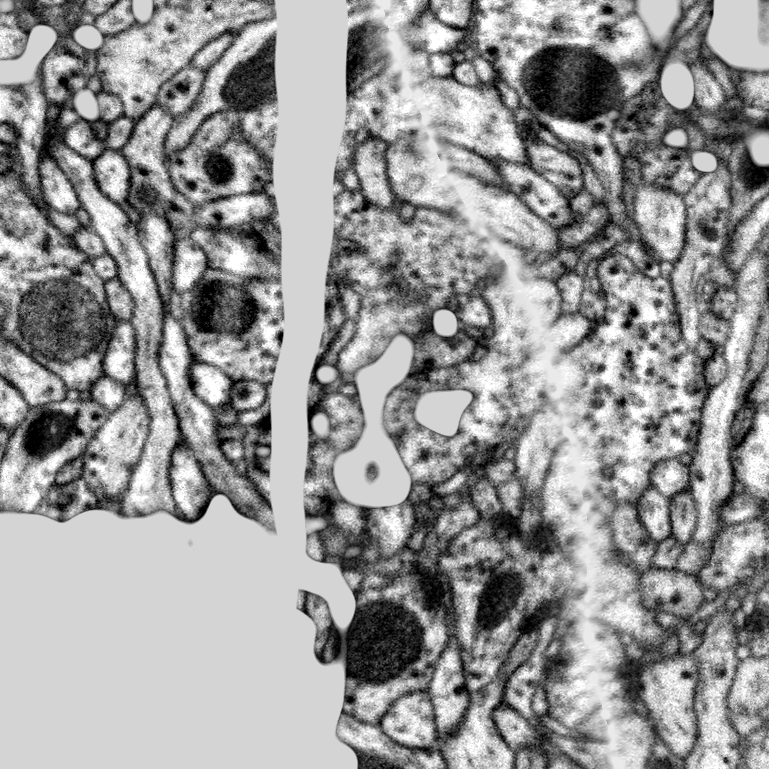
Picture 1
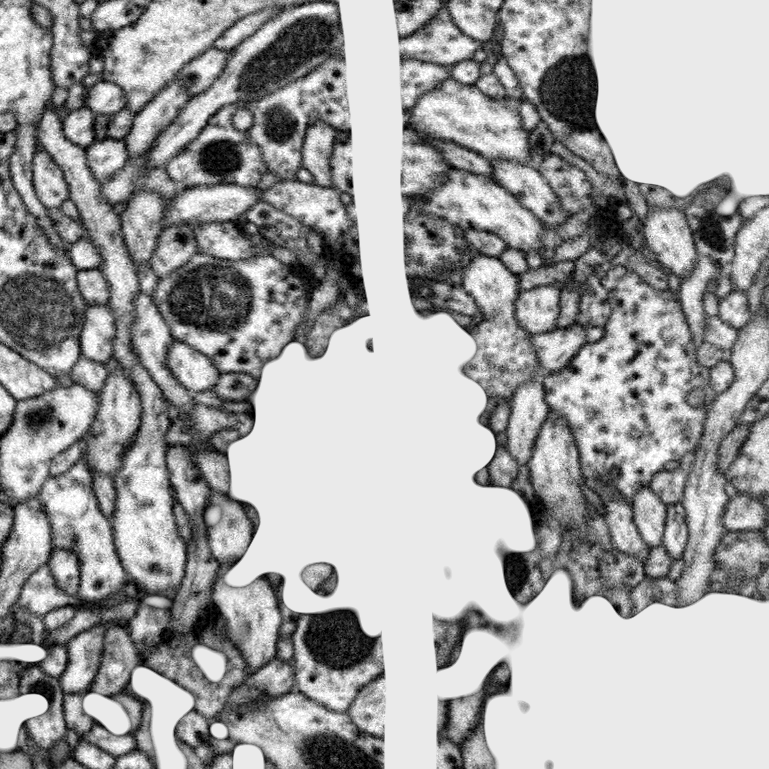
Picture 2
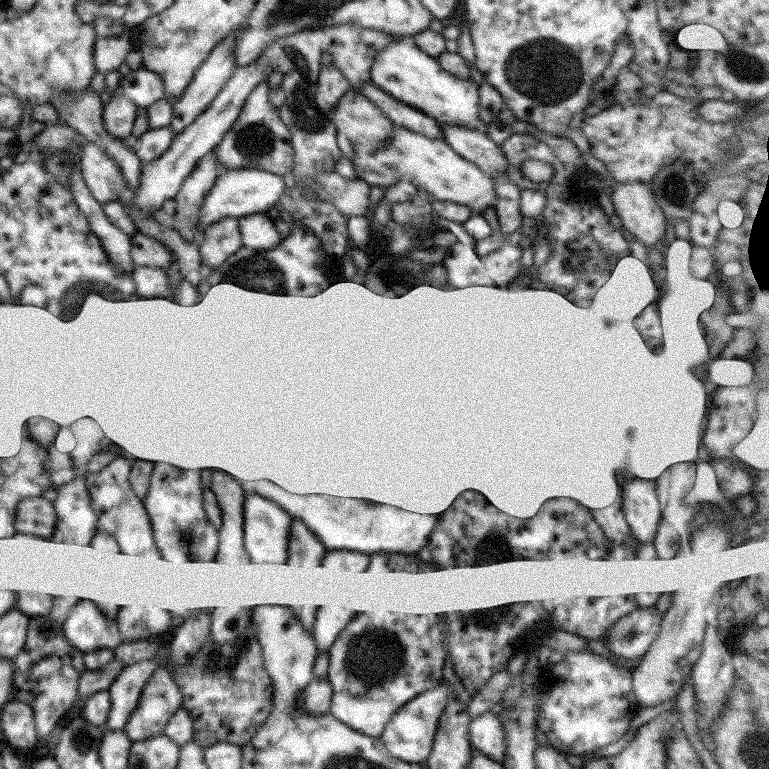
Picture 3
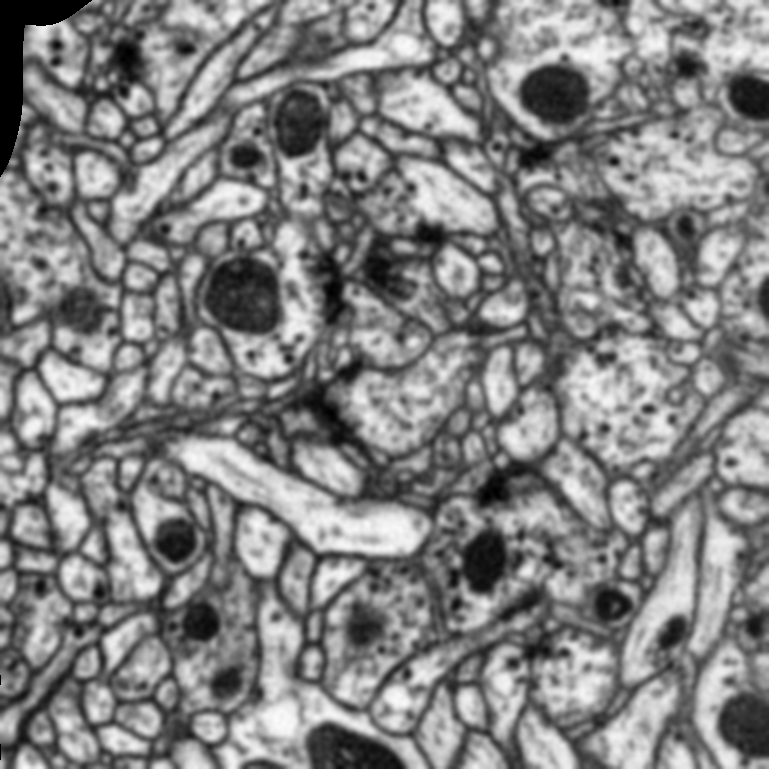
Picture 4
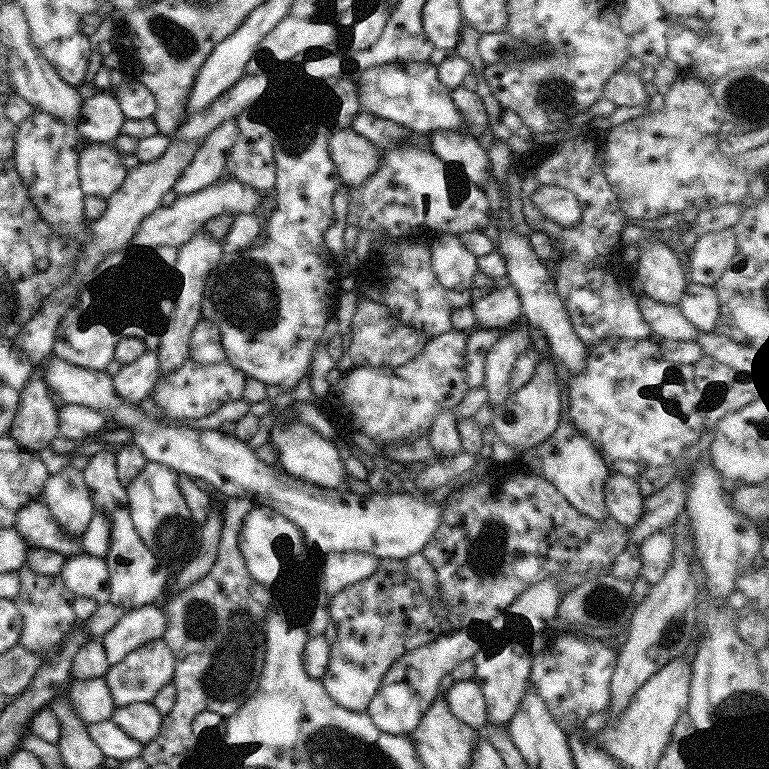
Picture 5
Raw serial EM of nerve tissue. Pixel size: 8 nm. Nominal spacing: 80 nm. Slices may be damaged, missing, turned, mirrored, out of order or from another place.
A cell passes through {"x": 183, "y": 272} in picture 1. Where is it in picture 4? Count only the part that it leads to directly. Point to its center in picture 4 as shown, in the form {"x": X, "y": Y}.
{"x": 212, "y": 241}

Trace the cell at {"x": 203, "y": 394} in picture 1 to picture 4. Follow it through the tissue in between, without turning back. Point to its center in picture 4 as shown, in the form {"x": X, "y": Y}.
{"x": 205, "y": 349}

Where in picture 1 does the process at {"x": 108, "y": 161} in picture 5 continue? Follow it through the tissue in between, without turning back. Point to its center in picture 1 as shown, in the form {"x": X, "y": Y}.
{"x": 56, "y": 191}

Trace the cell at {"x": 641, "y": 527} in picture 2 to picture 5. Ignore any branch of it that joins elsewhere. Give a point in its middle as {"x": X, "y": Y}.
{"x": 624, "y": 503}

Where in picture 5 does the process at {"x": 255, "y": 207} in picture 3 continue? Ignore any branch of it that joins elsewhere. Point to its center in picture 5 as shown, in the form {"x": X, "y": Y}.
{"x": 174, "y": 226}

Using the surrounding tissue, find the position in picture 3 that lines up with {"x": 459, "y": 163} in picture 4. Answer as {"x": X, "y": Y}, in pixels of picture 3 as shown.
{"x": 448, "y": 134}

